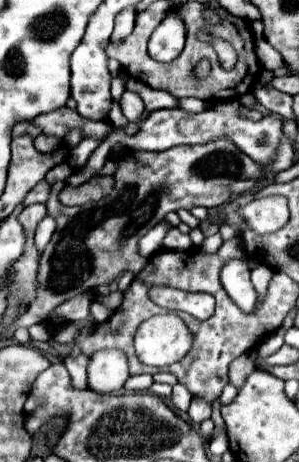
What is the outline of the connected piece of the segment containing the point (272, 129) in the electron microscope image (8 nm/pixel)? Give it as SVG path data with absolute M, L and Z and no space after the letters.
M225 101L225 103L215 103L207 111L201 113L187 113L179 107L175 109L159 109L153 111L137 131L137 135L128 136L121 128L113 128L109 137L103 141L100 146L89 157L85 166L77 172L74 172L67 182L70 185L78 186L93 176L100 170L105 162L106 157L110 155L114 144L122 144L129 149L141 149L141 151L165 151L175 145L201 145L207 141L215 141L217 137L231 139L243 153L247 153L253 161L259 165L269 165L273 161L273 153L277 151L277 145L283 137L283 119L279 117L263 117L261 121L249 121L239 115L239 101Z

